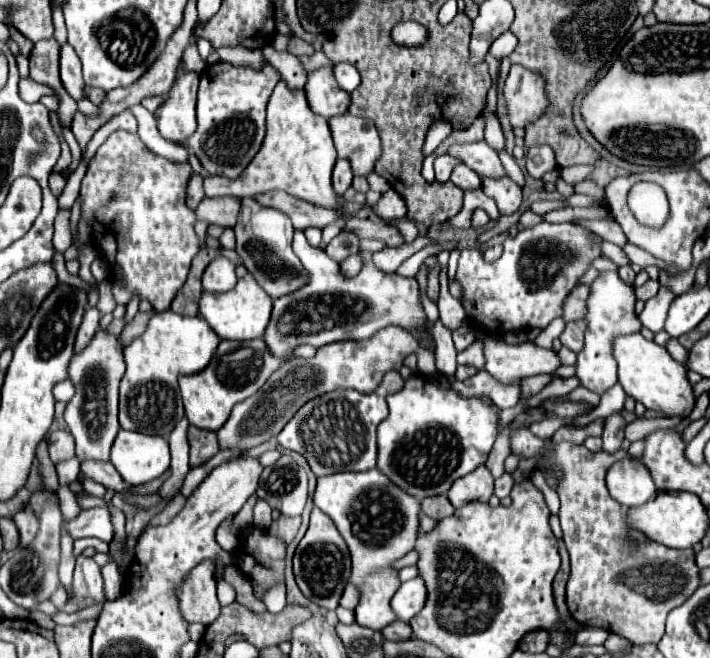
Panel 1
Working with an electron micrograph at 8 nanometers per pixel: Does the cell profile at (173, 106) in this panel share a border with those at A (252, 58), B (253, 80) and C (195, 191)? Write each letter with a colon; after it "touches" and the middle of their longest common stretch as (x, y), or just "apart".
A: apart
B: touches (195, 110)
C: apart

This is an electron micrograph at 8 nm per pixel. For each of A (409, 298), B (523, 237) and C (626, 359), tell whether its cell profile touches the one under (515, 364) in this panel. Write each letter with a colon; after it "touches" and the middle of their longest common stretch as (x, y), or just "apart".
A: apart
B: touches (494, 336)
C: apart

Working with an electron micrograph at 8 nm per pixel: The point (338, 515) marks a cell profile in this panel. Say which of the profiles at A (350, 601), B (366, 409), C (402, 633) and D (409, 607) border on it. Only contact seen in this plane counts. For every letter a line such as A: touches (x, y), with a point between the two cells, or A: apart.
A: touches (358, 591)
B: touches (347, 471)
C: touches (388, 624)
D: touches (391, 599)

